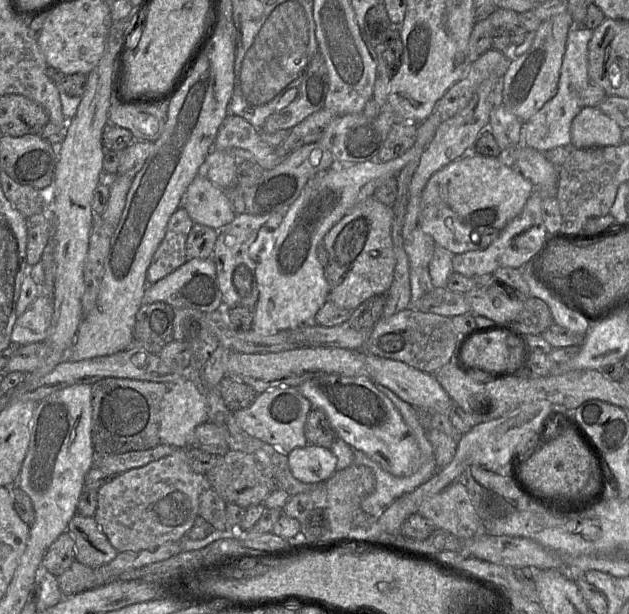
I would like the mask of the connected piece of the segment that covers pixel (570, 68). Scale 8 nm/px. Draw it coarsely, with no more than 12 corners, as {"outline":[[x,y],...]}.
{"outline":[[593,30],[568,33],[557,92],[522,124],[541,152],[572,145]]}

